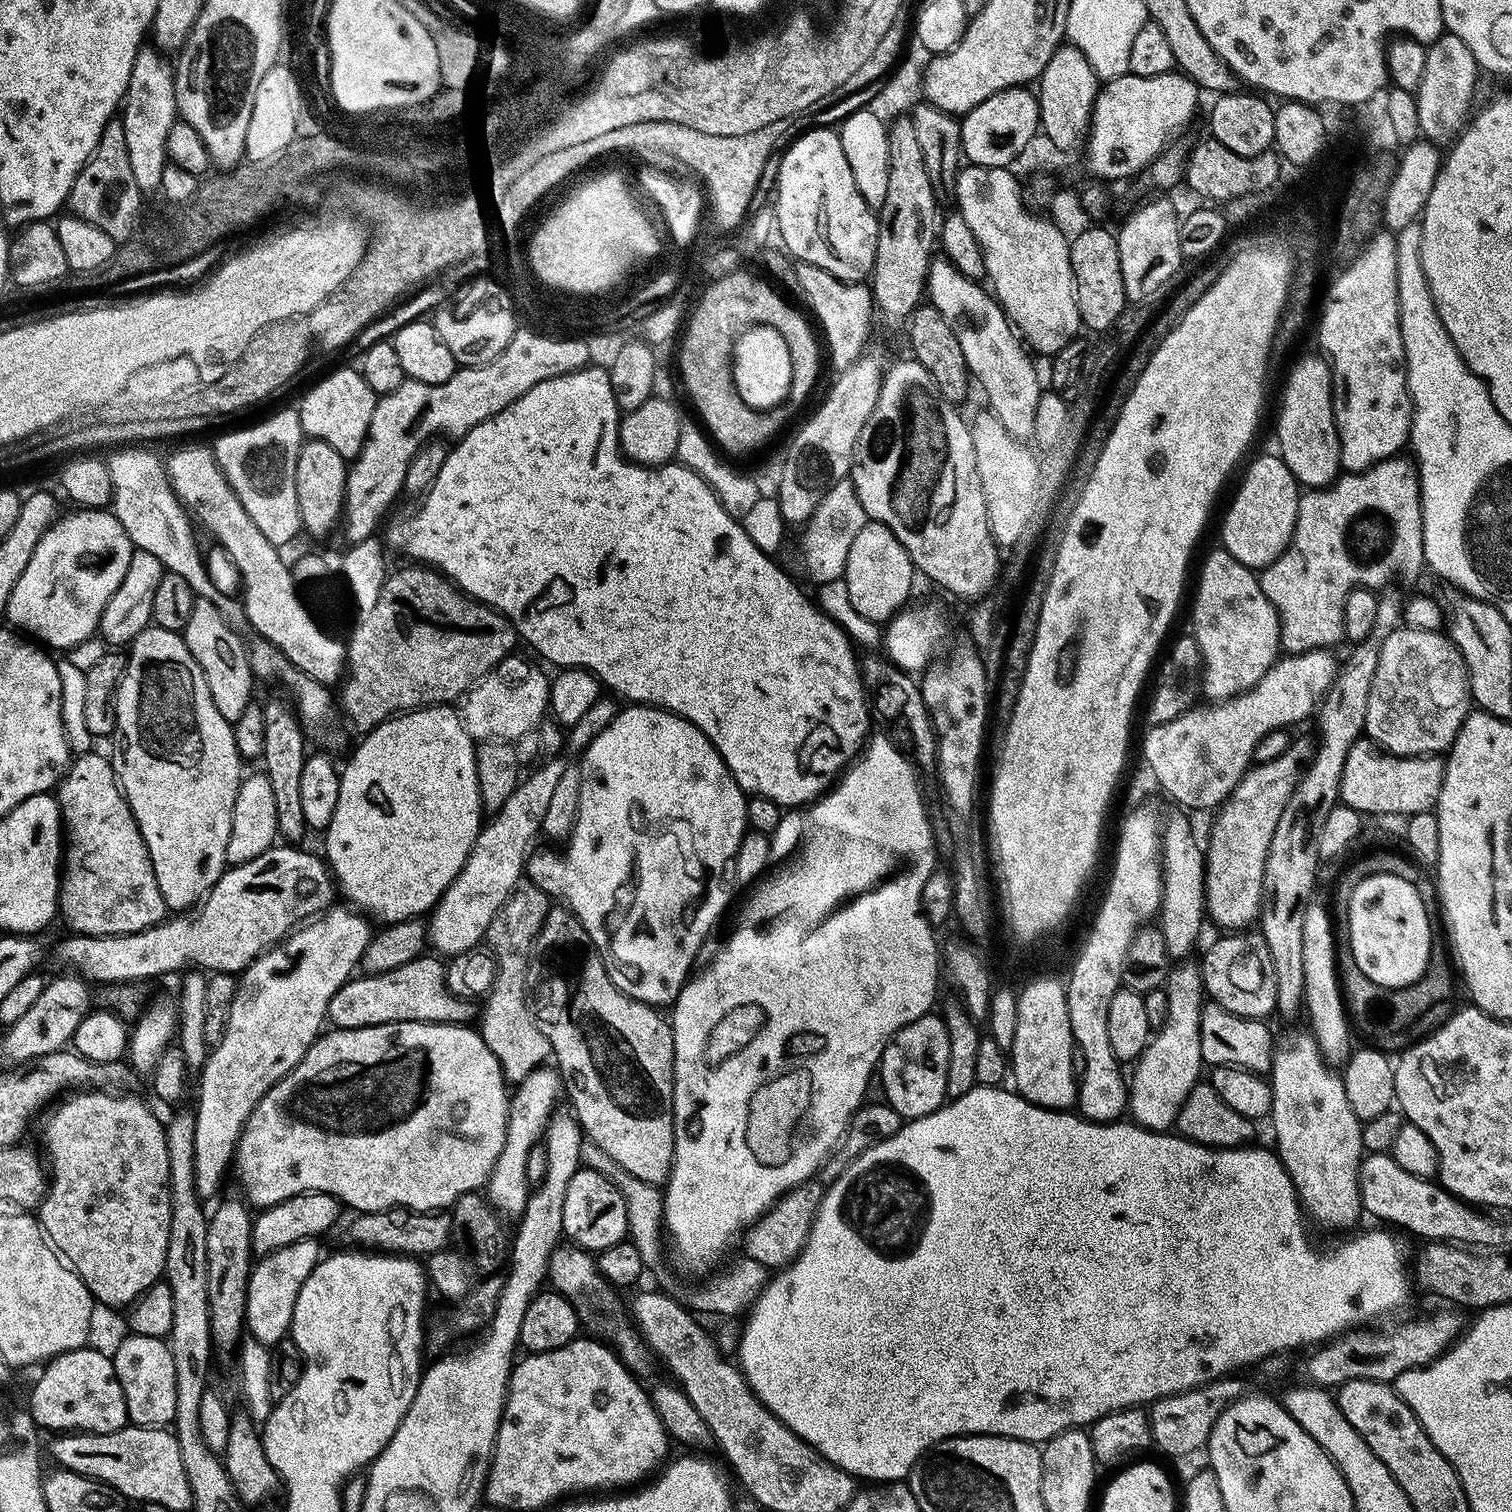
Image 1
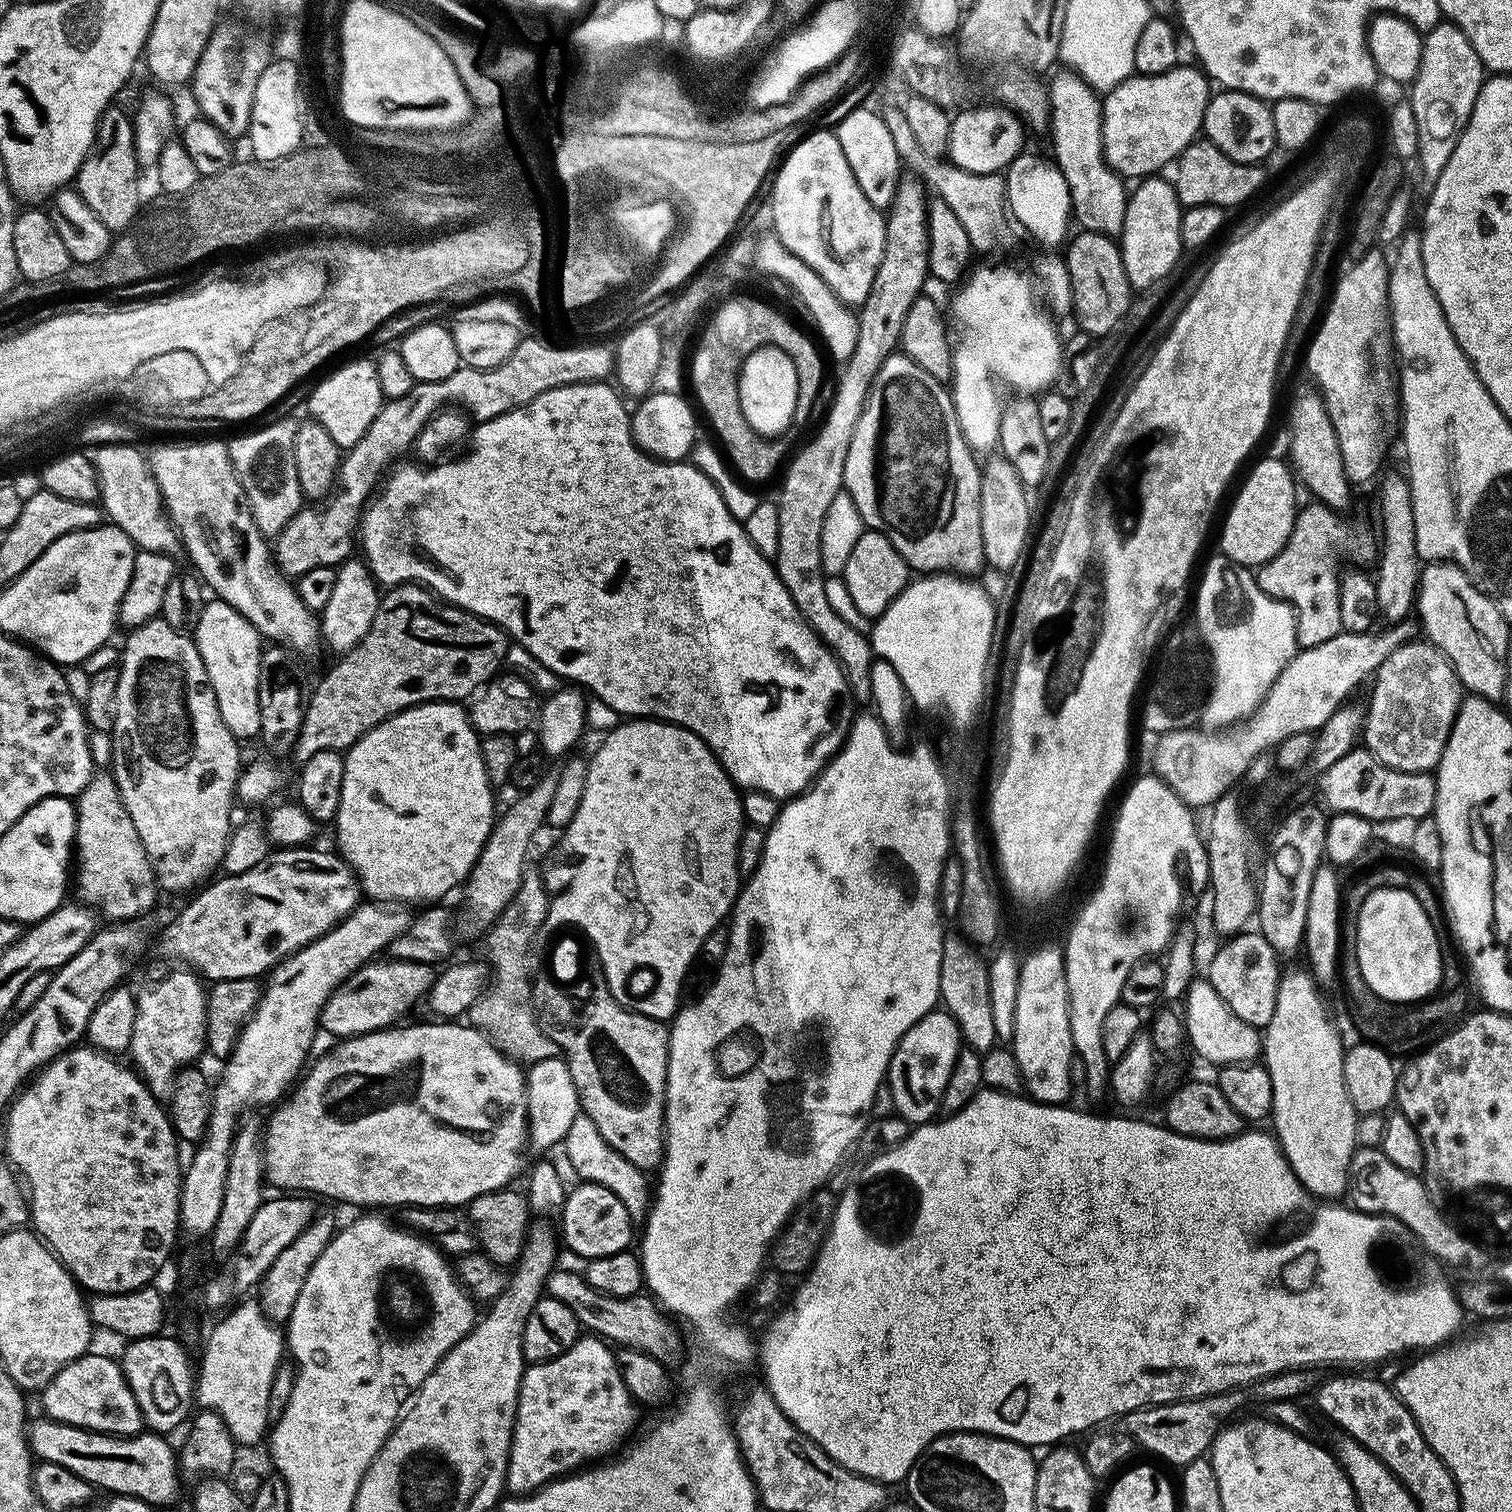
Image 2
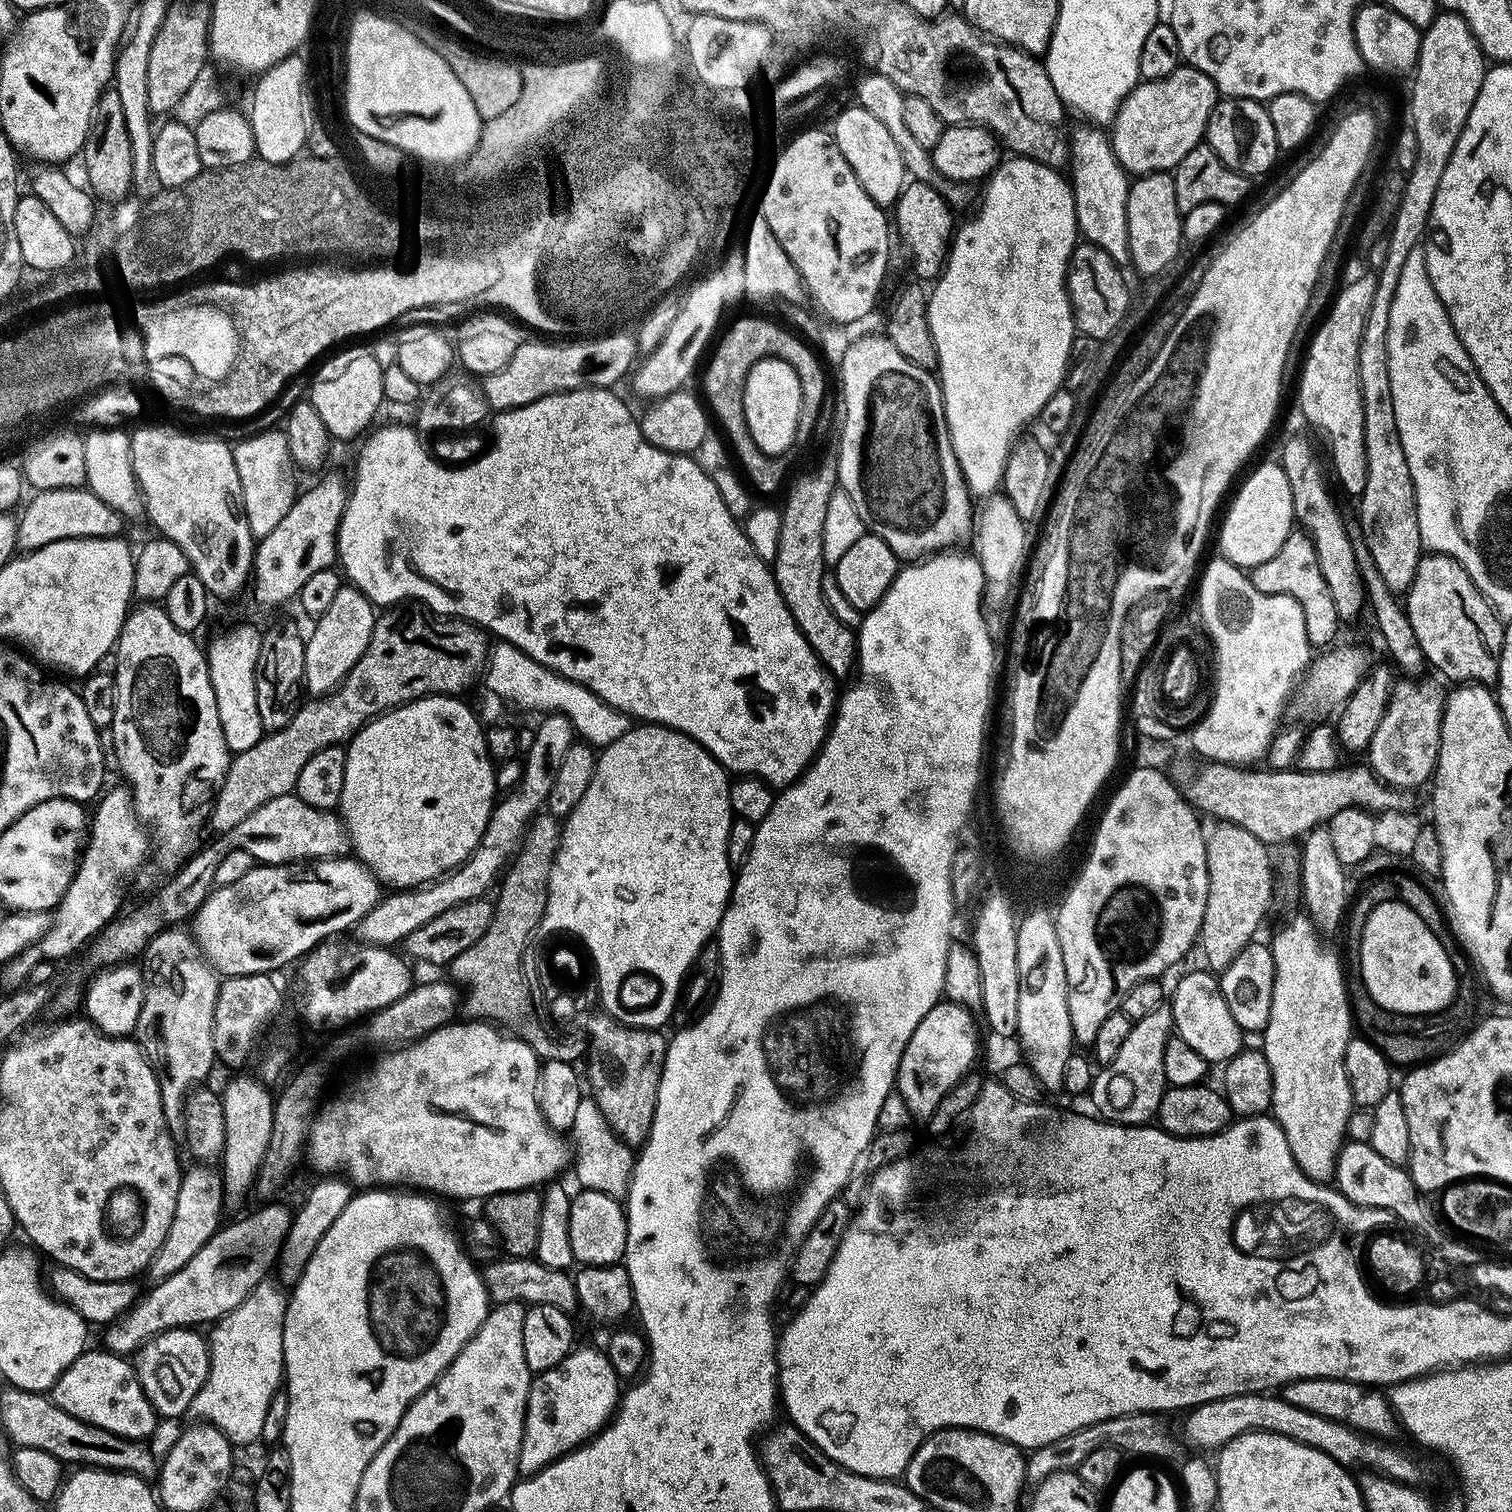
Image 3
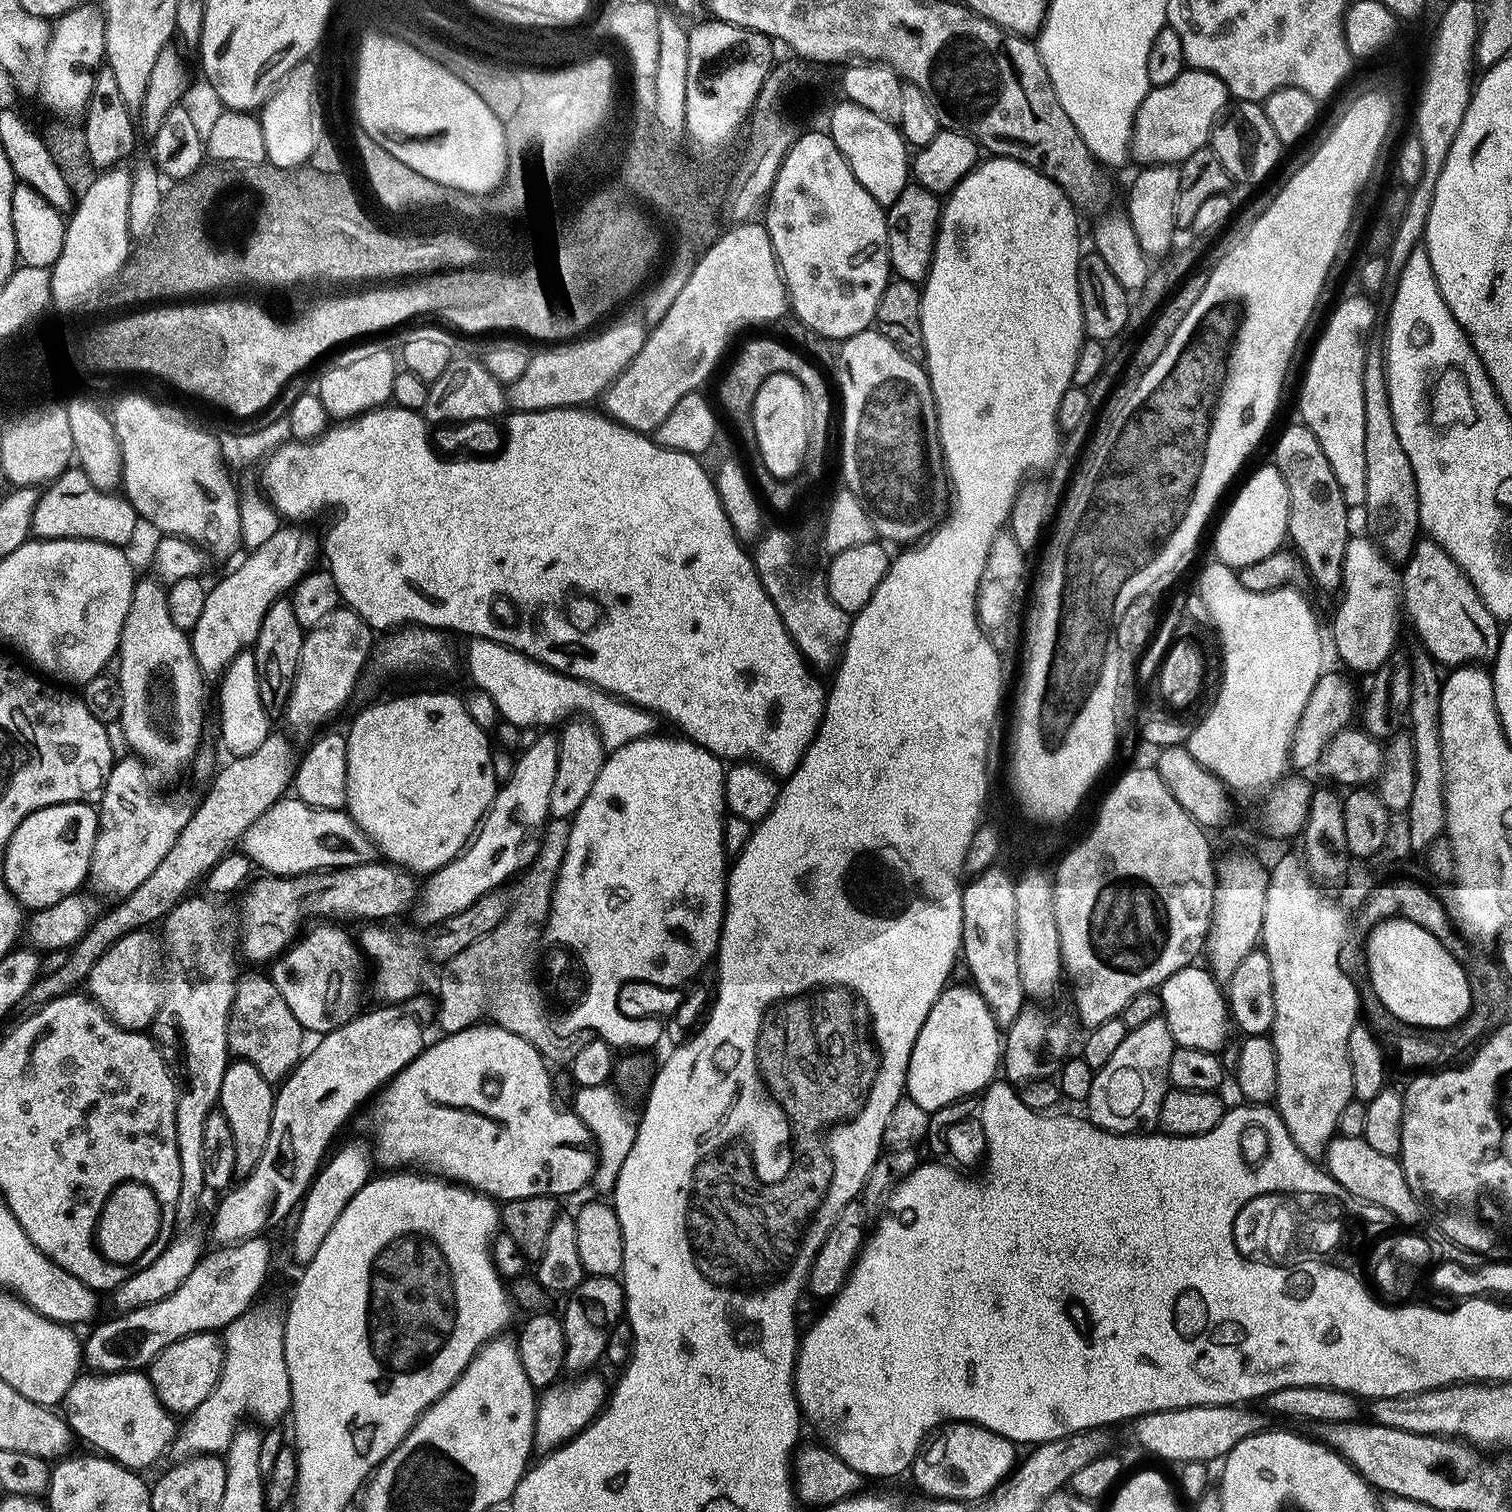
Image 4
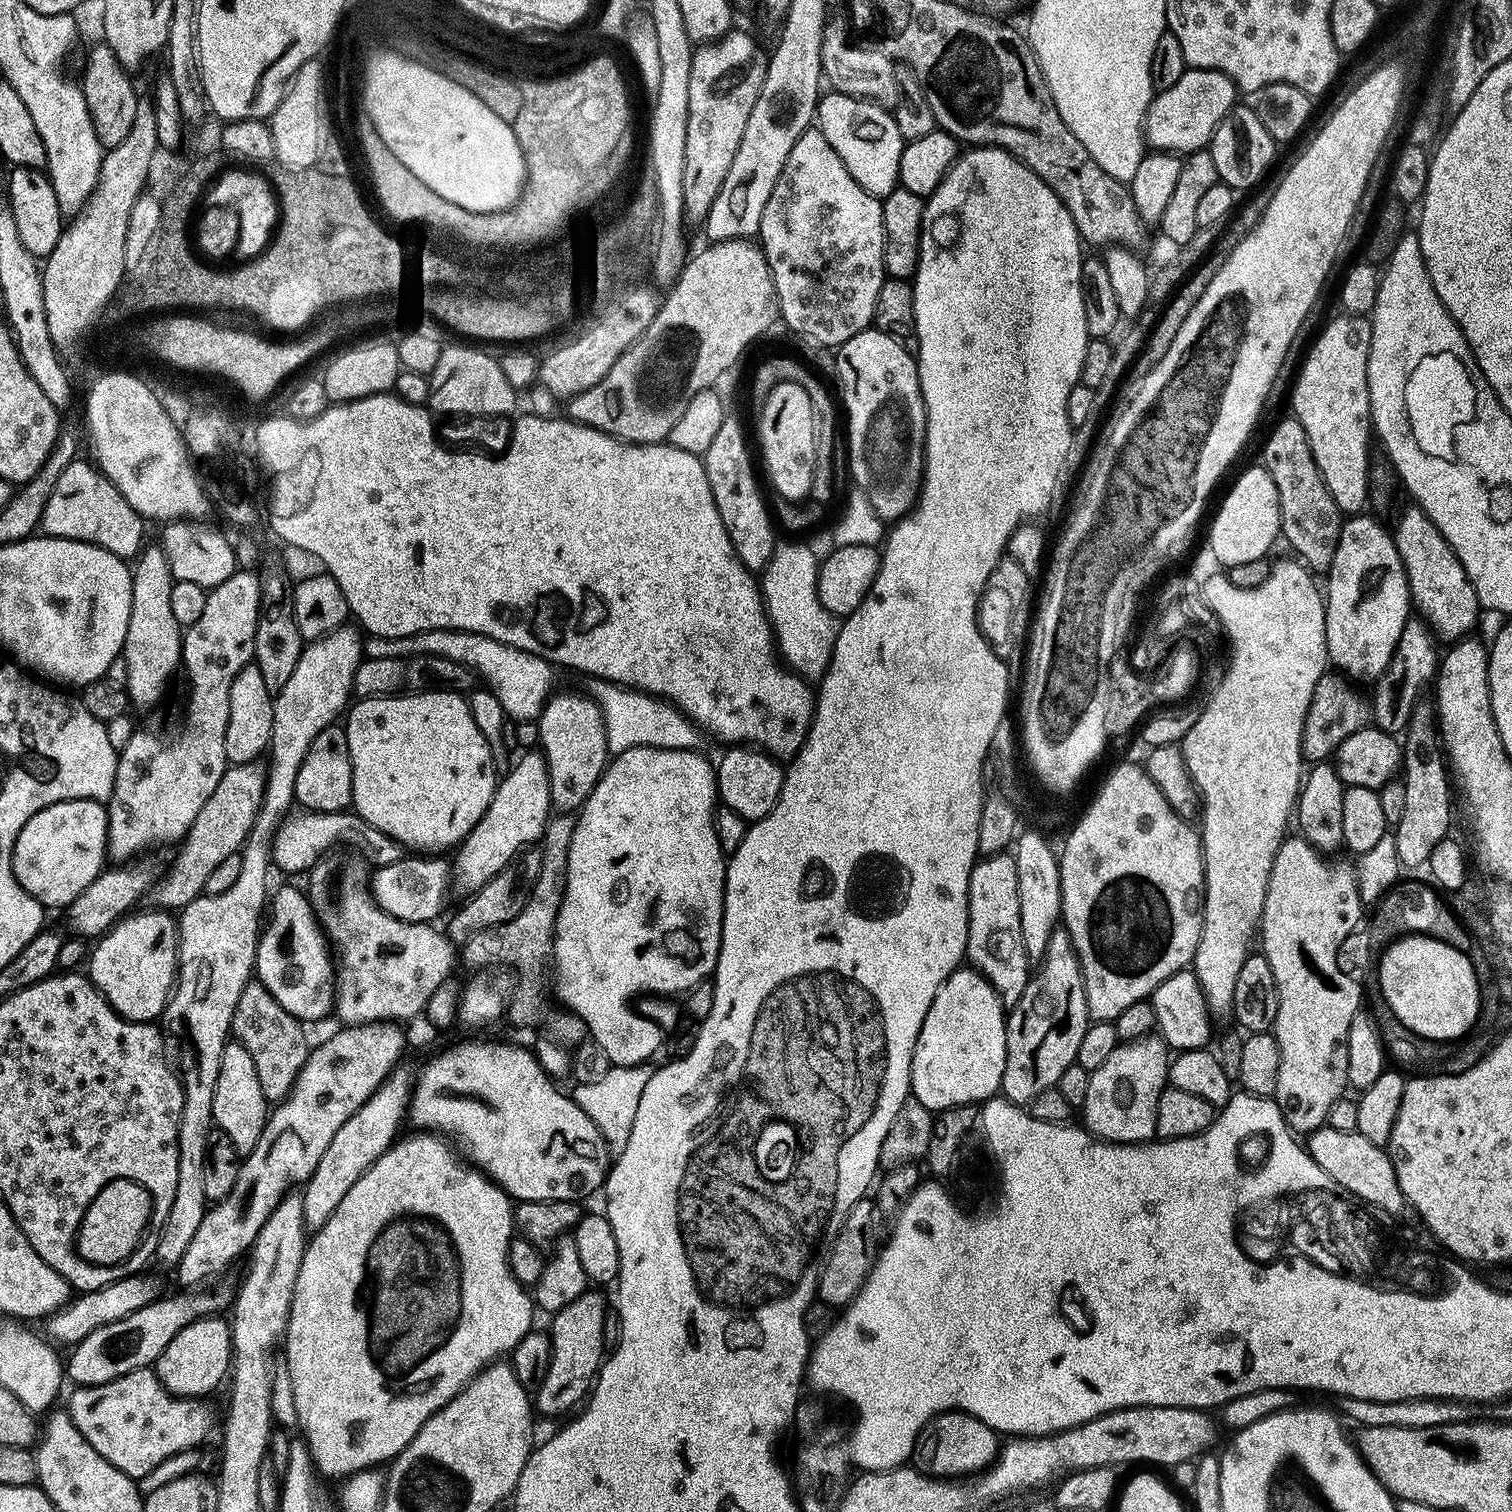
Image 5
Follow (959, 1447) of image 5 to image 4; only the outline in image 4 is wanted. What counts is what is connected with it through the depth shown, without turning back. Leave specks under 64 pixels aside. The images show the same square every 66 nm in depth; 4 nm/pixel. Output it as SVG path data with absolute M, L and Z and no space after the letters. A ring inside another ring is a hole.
M949 1422L927 1437L926 1447L917 1452L912 1460L910 1477L925 1496L978 1500L990 1495L1008 1480L1018 1464L1016 1452L1017 1445L1005 1436L999 1436L977 1424Z

